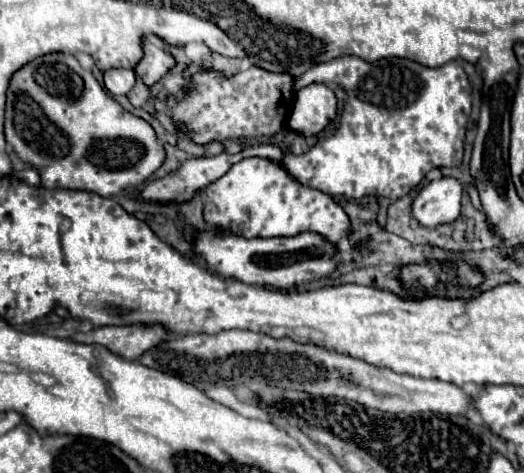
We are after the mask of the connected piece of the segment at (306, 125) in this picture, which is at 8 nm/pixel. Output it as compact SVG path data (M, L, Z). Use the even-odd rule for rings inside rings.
M312 83L296 93L294 109L288 119L288 129L302 137L314 137L322 133L336 119L336 97L322 85Z

